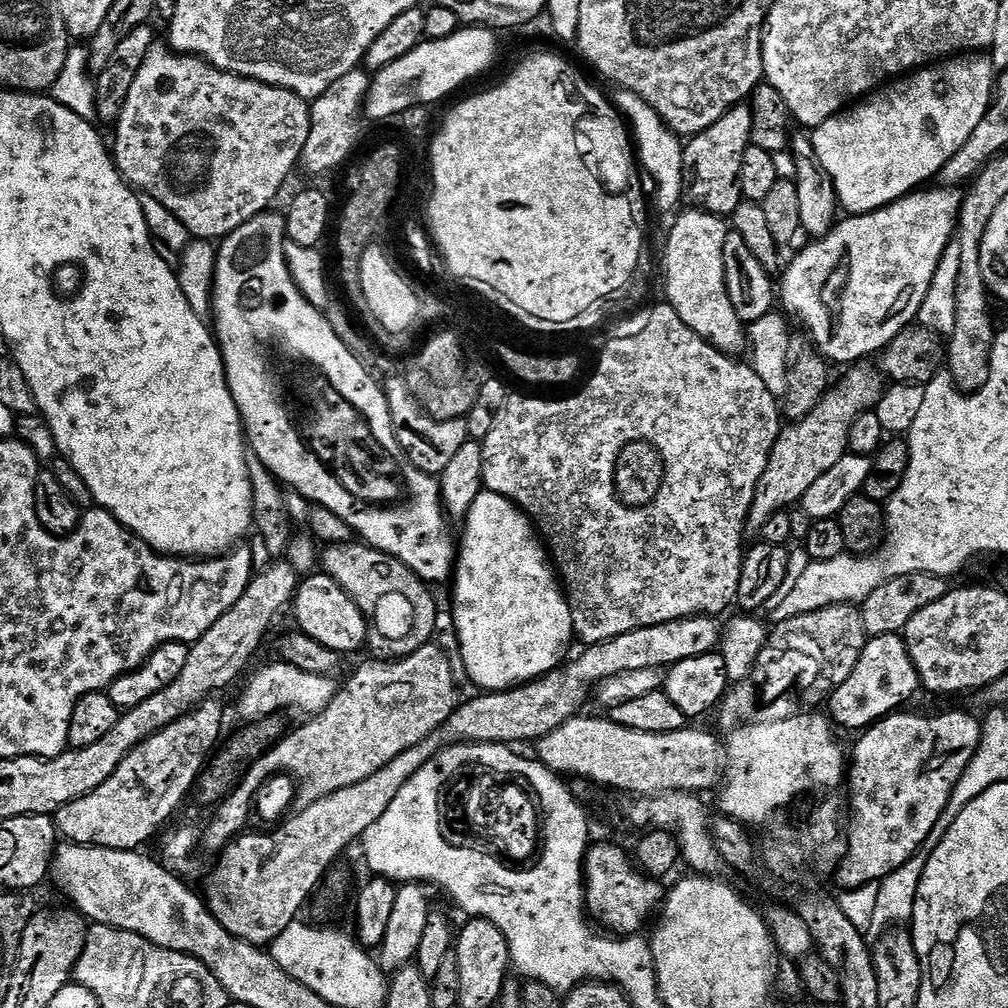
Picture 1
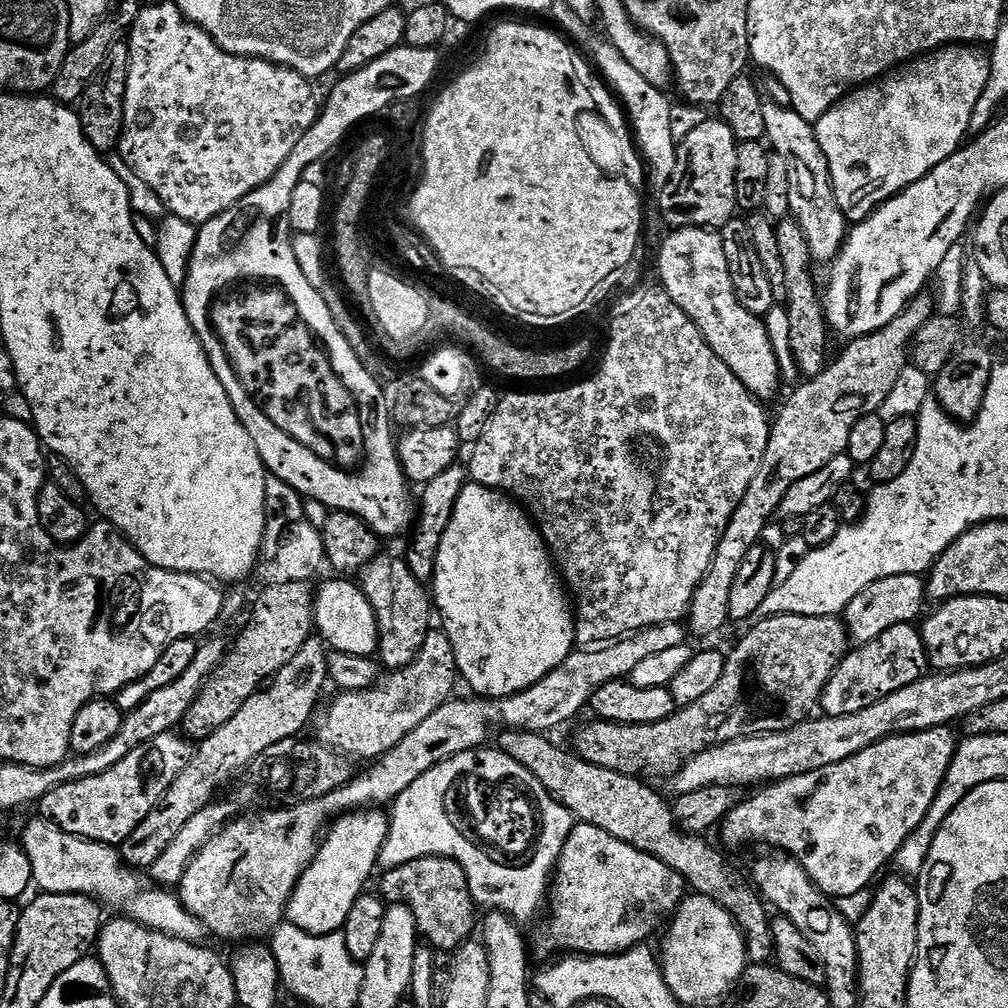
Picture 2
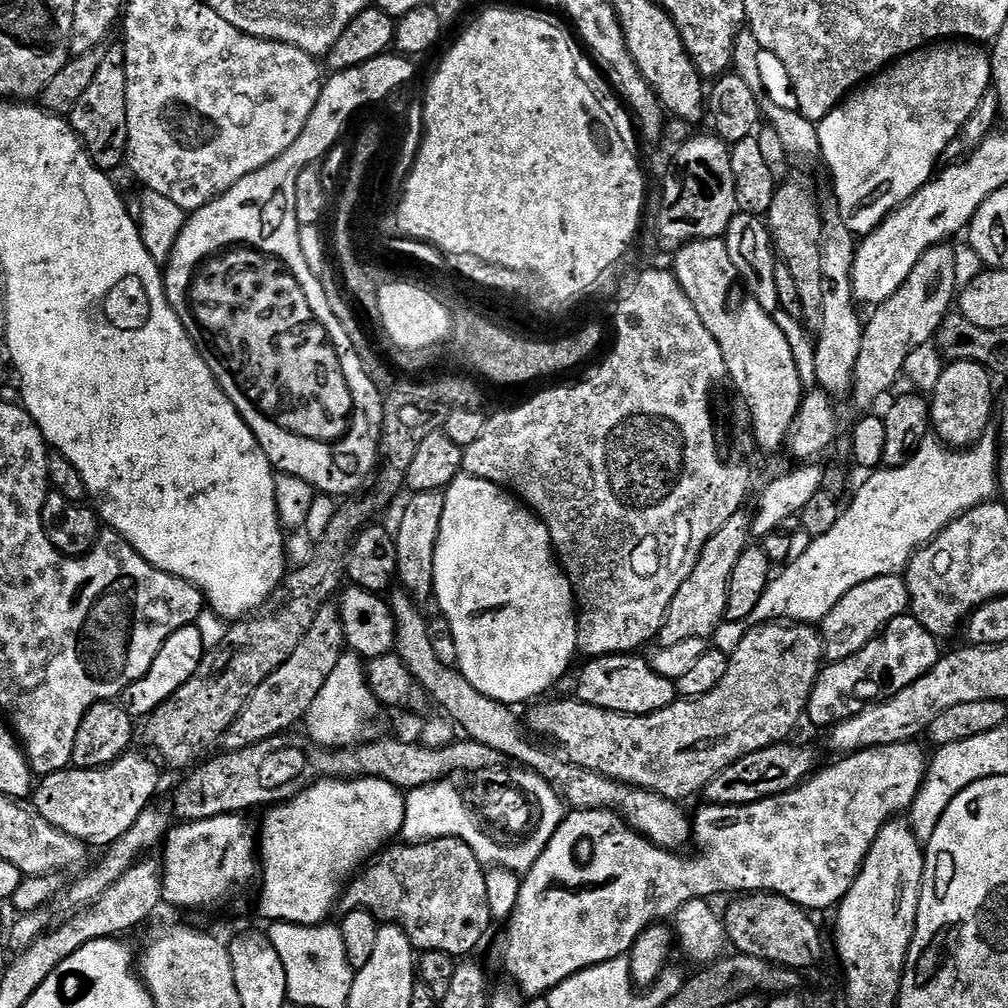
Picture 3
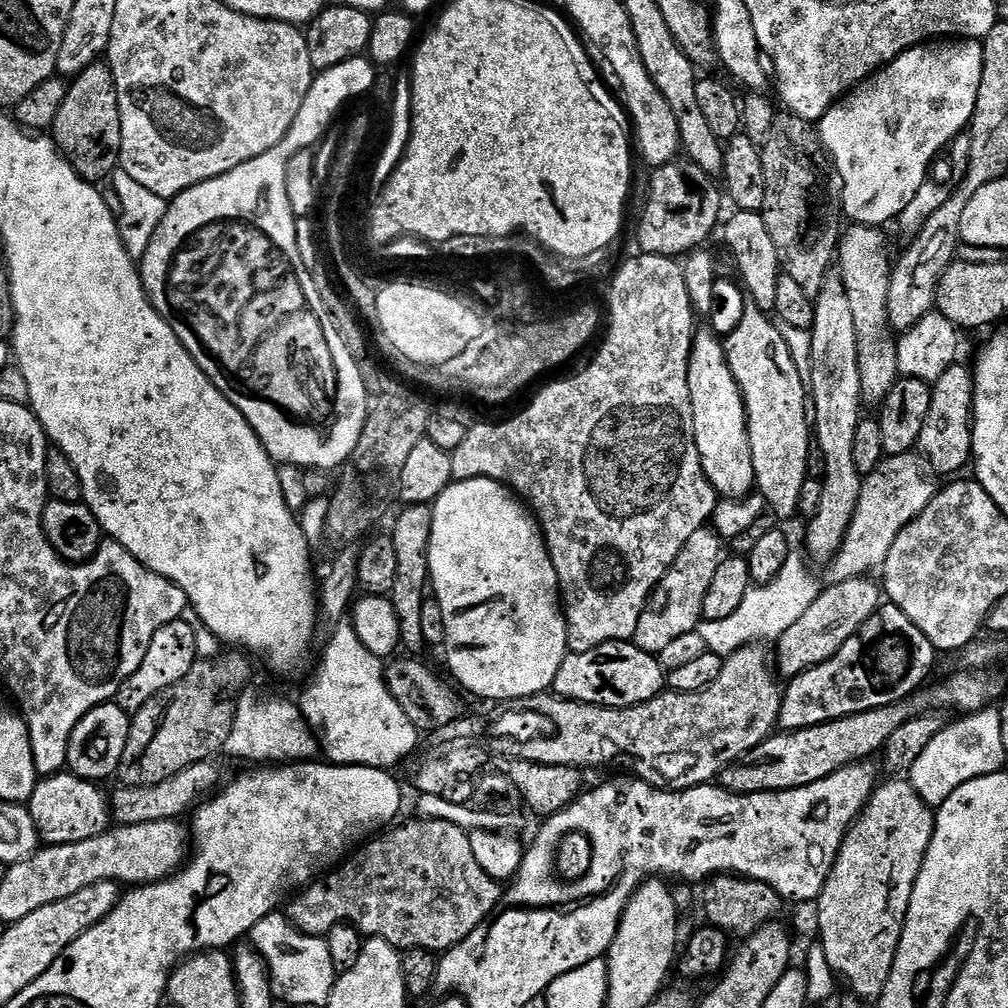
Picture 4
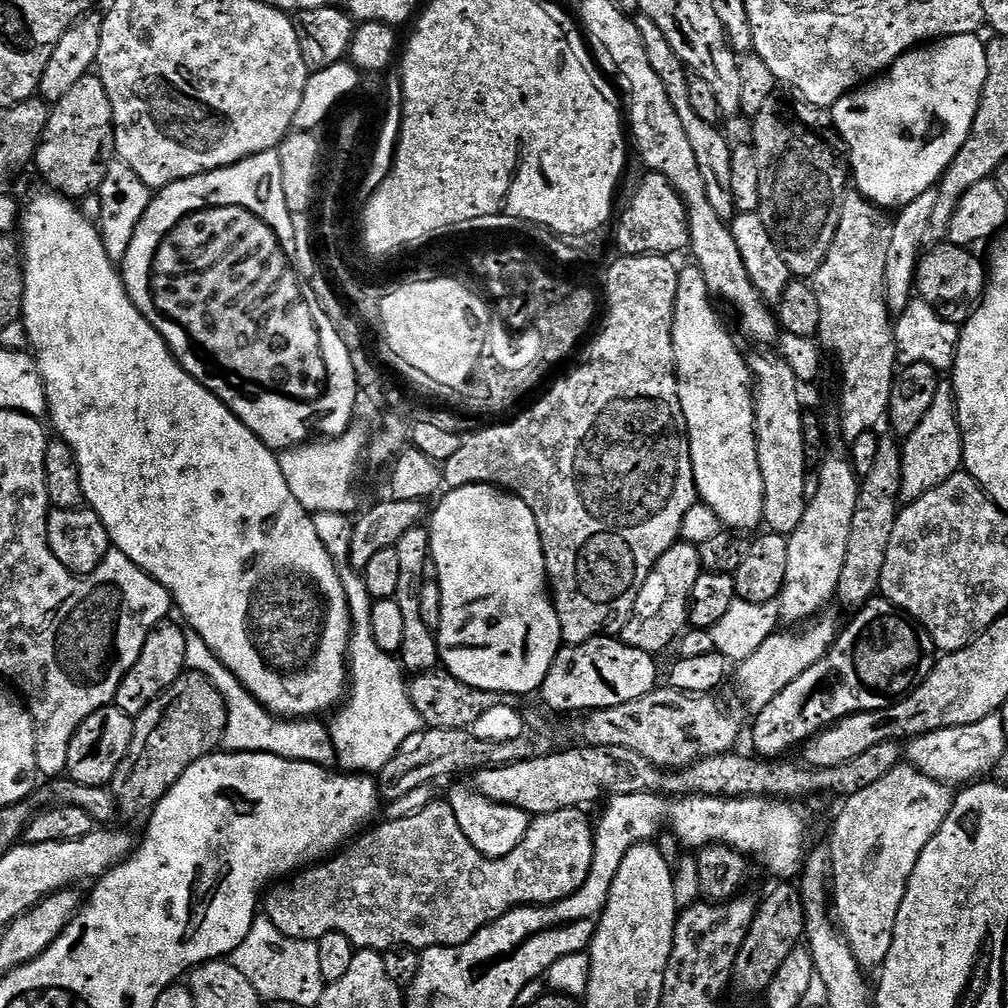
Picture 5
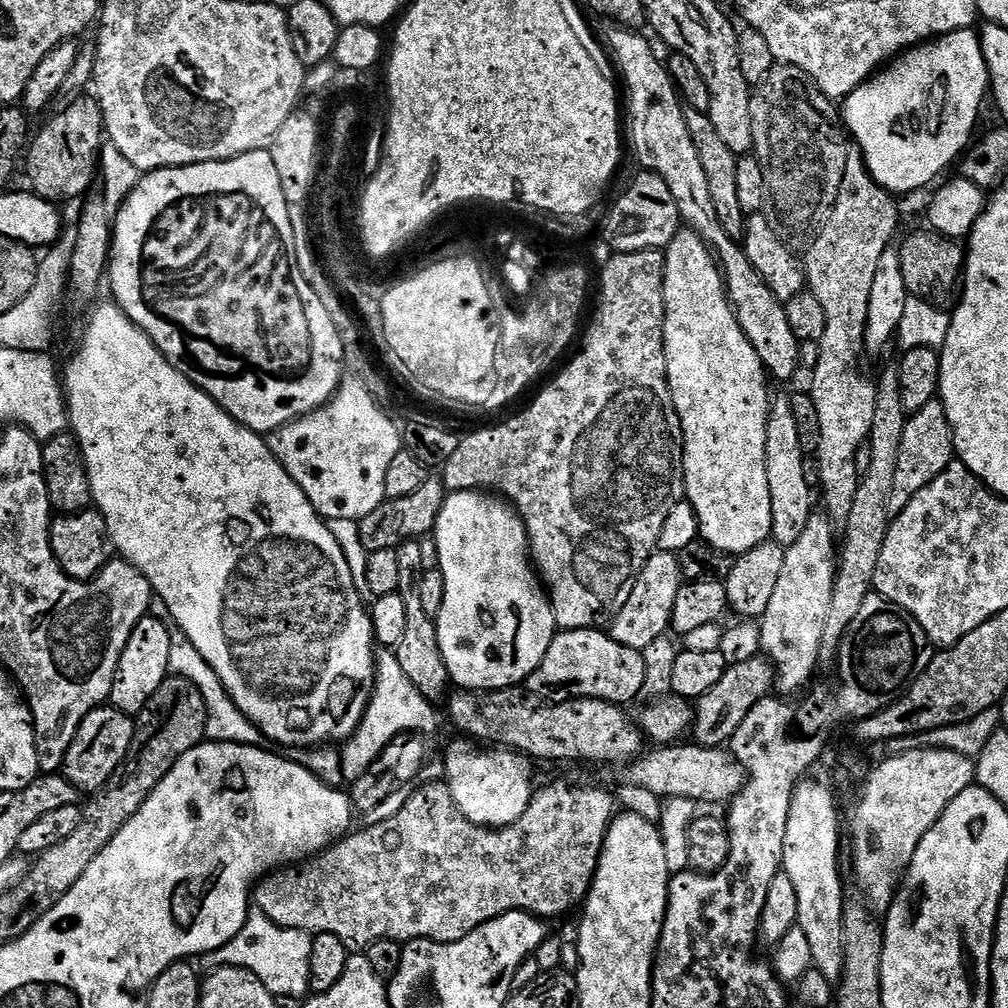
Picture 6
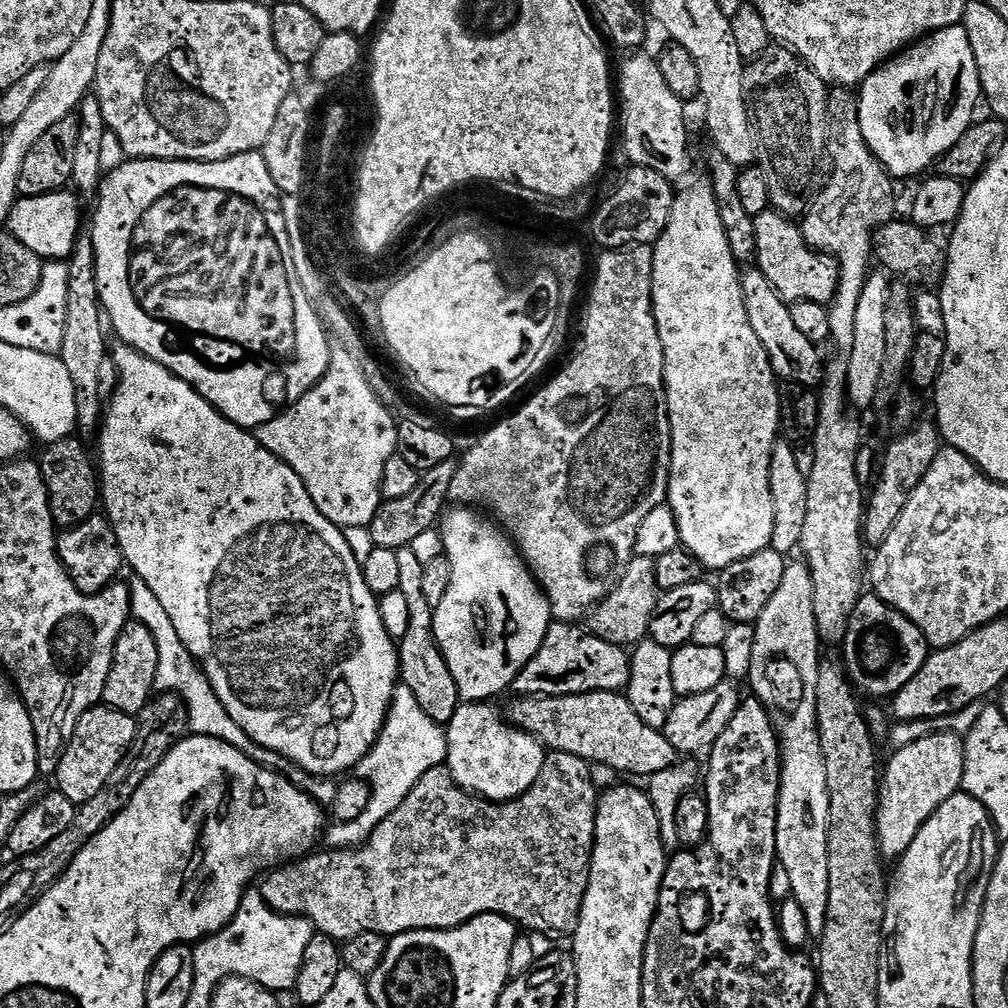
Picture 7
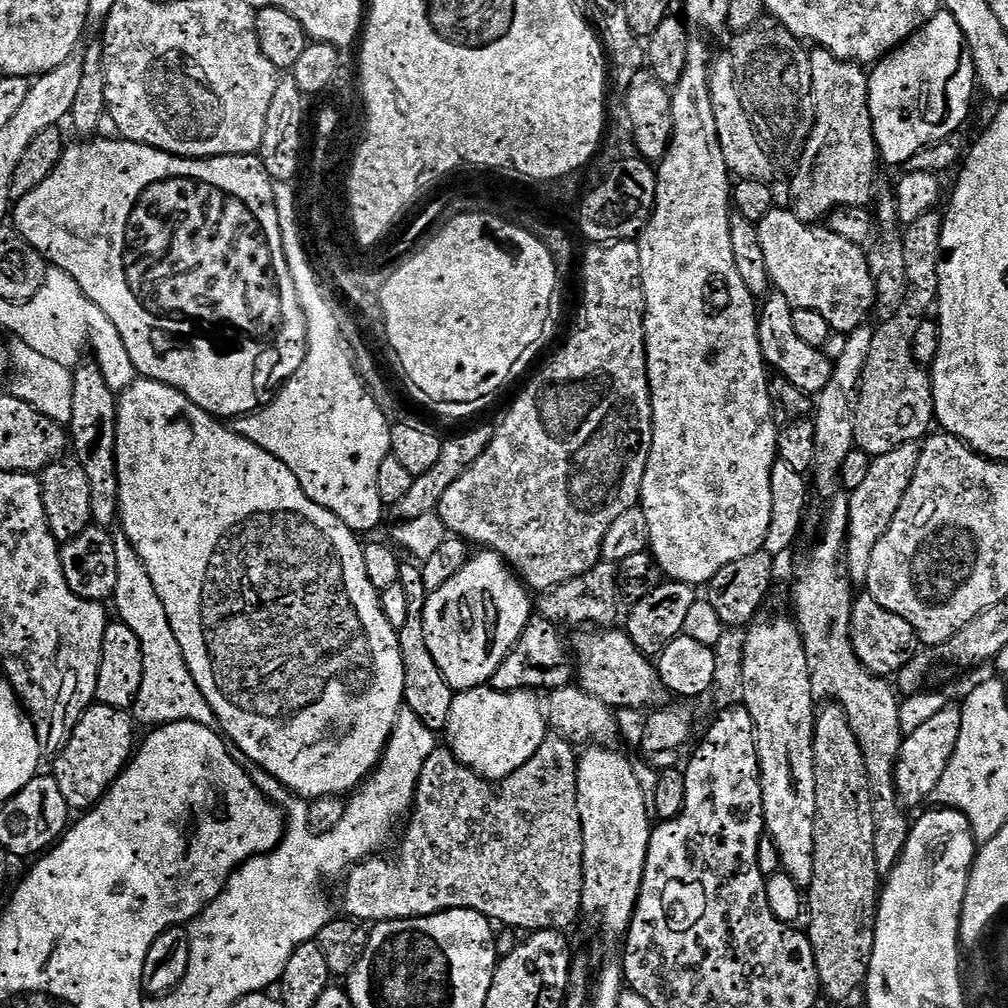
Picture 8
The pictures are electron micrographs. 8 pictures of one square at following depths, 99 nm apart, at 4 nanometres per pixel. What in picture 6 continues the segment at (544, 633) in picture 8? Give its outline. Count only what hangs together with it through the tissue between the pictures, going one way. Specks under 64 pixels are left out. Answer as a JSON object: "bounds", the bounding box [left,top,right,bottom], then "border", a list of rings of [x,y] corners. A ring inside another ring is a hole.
{"bounds":[526,628,646,706],"border":[[[570,628],[557,631],[550,642],[550,650],[546,650],[546,658],[533,672],[528,675],[526,687],[543,700],[550,700],[557,704],[563,700],[605,700],[611,704],[628,706],[632,699],[636,700],[642,690],[646,677],[646,666],[637,649],[622,646],[612,640],[607,631],[595,628]]]}

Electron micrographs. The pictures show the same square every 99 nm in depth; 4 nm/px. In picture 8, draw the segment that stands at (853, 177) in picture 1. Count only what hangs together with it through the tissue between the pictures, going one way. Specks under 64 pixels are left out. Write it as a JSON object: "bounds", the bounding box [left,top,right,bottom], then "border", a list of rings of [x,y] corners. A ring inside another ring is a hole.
{"bounds":[868,11,978,165],"border":[[[940,11],[919,28],[903,44],[893,48],[883,60],[871,69],[868,77],[868,101],[872,115],[872,129],[881,161],[888,164],[907,165],[915,155],[948,135],[961,131],[972,108],[972,91],[977,91],[978,81],[972,56],[968,53],[966,38],[954,22],[954,14]]]}

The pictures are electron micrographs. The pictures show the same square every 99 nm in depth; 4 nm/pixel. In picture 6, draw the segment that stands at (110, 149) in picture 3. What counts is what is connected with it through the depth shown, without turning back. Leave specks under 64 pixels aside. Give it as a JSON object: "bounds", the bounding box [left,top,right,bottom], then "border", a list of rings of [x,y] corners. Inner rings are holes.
{"bounds":[26,94,106,202],"border":[[[88,94],[69,100],[72,101],[37,136],[35,133],[31,137],[26,149],[31,191],[49,202],[79,201],[93,187],[92,179],[97,179],[100,151],[106,140],[100,103]]]}

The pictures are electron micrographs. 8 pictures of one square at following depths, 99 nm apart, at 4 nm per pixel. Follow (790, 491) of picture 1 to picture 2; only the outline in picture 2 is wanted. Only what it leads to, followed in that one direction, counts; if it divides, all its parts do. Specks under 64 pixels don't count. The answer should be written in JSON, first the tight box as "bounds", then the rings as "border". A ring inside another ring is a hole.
{"bounds":[686,295,934,636],"border":[[[931,295],[914,297],[904,313],[894,318],[894,322],[882,326],[882,330],[874,334],[847,341],[848,349],[837,360],[835,357],[822,374],[805,379],[801,388],[792,388],[792,397],[781,406],[780,413],[777,416],[775,413],[771,421],[772,433],[762,458],[762,466],[758,466],[758,474],[754,474],[750,490],[746,490],[738,510],[734,510],[732,520],[718,542],[712,569],[696,588],[692,604],[688,607],[686,628],[691,635],[693,632],[696,636],[712,636],[729,623],[730,586],[734,586],[734,578],[738,578],[738,566],[742,566],[742,558],[746,558],[754,545],[761,543],[762,530],[766,530],[768,523],[777,515],[786,492],[799,479],[817,473],[831,459],[847,453],[847,443],[850,442],[850,432],[855,423],[864,415],[879,413],[899,374],[910,364],[914,334],[922,330],[933,314],[934,300]]]}

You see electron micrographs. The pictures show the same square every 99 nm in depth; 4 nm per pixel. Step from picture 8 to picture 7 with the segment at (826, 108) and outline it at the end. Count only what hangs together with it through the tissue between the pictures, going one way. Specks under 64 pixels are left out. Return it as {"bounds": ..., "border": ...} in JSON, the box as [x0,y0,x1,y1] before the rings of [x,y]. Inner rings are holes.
{"bounds":[798,86,897,353],"border":[[[836,86],[828,94],[828,151],[827,163],[832,164],[832,177],[824,189],[819,189],[820,197],[808,205],[808,211],[799,221],[798,227],[804,241],[817,252],[825,252],[832,256],[840,267],[840,281],[836,296],[827,305],[830,314],[831,343],[841,348],[841,353],[848,353],[854,346],[854,317],[858,310],[858,298],[862,298],[862,286],[868,281],[870,265],[874,260],[874,237],[876,232],[891,222],[897,215],[896,188],[893,177],[888,175],[884,163],[870,150],[866,138],[862,138],[862,122],[860,121],[860,102],[855,91],[844,86]]]}

